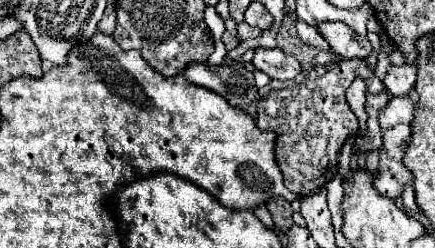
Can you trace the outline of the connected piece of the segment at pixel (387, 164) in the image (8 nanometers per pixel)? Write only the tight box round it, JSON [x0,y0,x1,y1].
[375,149,413,199]

